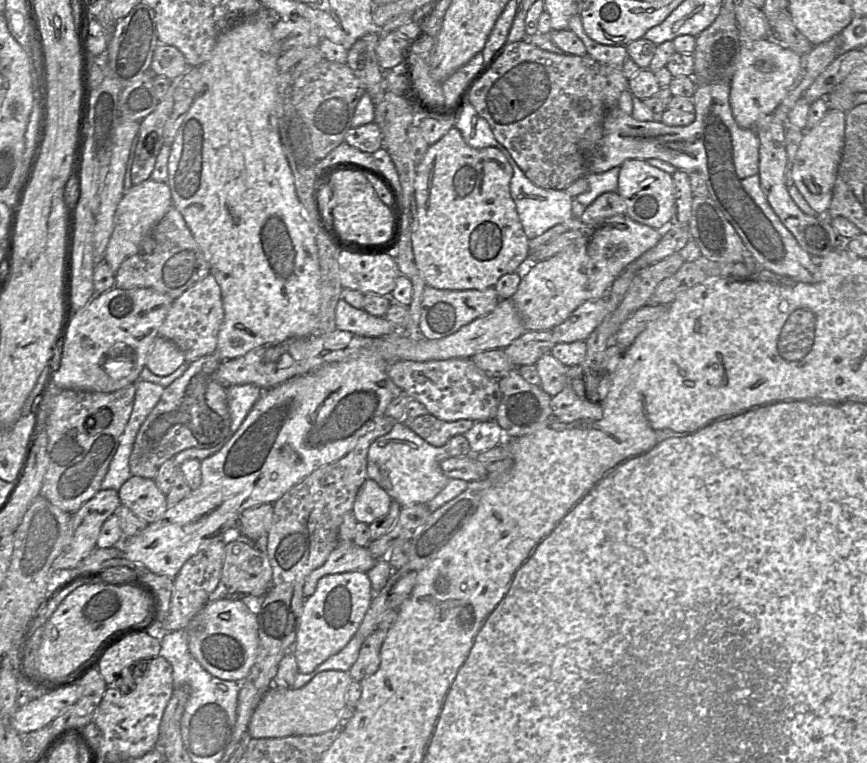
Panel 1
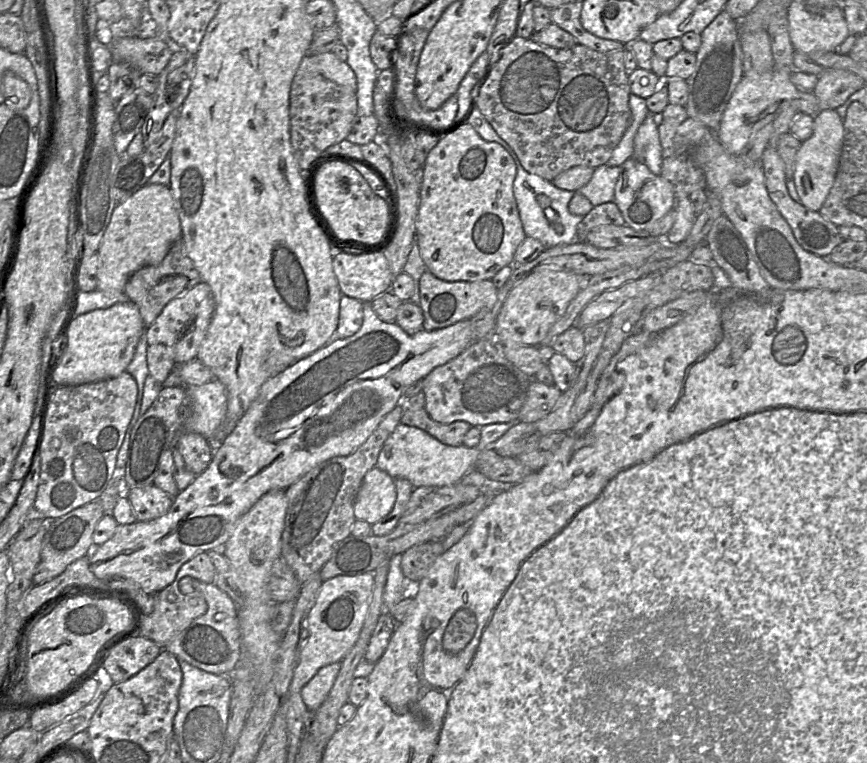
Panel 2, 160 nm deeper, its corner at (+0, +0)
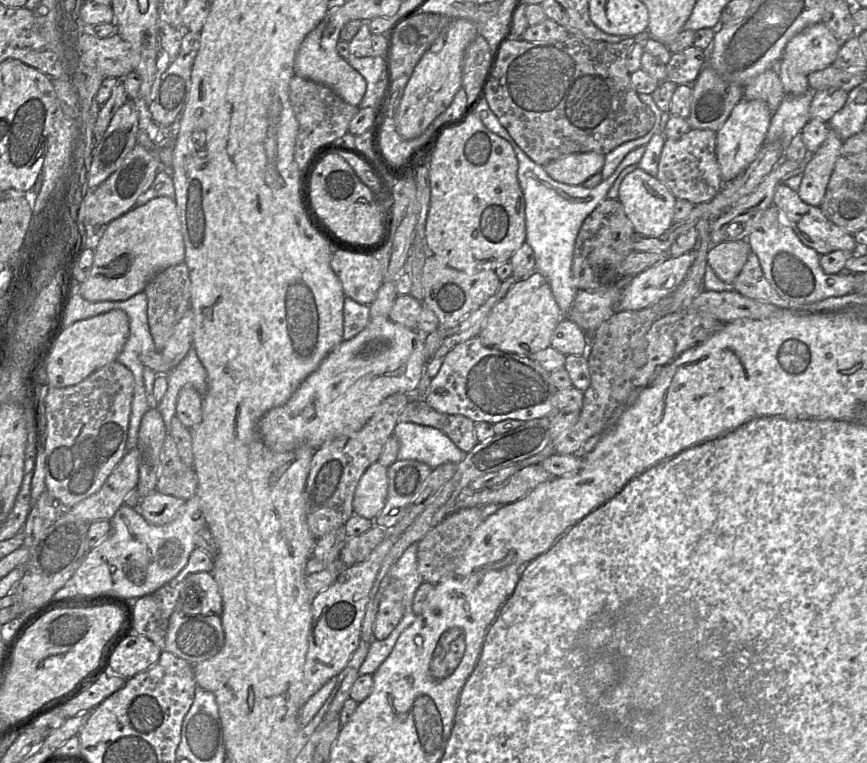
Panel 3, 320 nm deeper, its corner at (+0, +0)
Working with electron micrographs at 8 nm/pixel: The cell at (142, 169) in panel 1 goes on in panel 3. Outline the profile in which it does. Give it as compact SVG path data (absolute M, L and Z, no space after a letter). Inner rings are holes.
M184 31L180 51L160 76L155 97L148 106L160 128L179 121L191 88L192 66L200 48L201 32Z

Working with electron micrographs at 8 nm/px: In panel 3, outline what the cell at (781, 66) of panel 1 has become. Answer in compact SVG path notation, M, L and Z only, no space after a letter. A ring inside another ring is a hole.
M741 99L733 108L723 126L716 132L716 156L721 170L722 186L742 174L754 161L765 143L773 113L759 100Z

